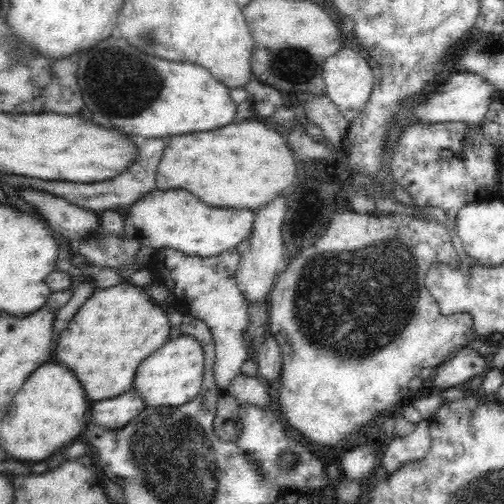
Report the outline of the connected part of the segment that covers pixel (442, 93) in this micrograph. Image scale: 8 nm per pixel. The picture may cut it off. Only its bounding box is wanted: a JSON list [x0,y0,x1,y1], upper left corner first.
[412,72,498,126]

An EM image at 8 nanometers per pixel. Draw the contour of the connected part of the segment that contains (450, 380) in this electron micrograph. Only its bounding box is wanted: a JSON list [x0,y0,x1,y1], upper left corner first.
[433,346,492,390]

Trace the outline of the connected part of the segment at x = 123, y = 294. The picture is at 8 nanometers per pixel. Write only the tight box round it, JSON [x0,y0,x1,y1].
[54,281,172,402]

